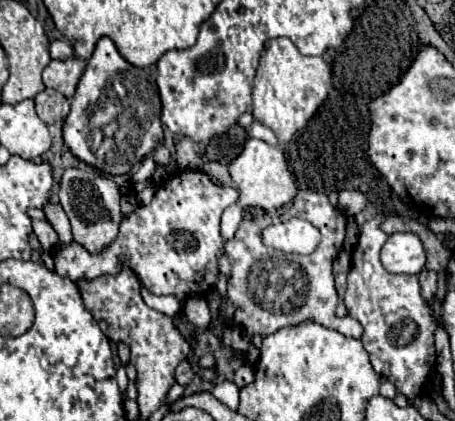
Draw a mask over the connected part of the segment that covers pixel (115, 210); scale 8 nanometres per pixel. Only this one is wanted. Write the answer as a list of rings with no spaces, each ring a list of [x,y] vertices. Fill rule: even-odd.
[[[68,168],[60,180],[60,206],[72,224],[74,242],[84,246],[90,254],[100,254],[118,236],[120,226],[120,192],[116,184],[98,172],[84,172],[80,168]]]

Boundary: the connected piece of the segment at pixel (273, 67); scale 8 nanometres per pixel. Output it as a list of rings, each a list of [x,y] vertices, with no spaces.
[[[272,38],[266,42],[252,88],[252,114],[268,126],[280,144],[292,140],[314,116],[318,106],[326,100],[332,86],[332,70],[320,56],[304,56],[288,38]]]

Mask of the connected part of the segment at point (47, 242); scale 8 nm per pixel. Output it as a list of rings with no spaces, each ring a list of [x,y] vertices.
[[[34,220],[32,226],[34,226],[34,234],[36,234],[36,238],[40,240],[40,246],[42,246],[44,250],[52,252],[52,250],[56,250],[56,248],[60,246],[60,242],[58,242],[58,234],[54,232],[54,228],[52,228],[48,222]]]

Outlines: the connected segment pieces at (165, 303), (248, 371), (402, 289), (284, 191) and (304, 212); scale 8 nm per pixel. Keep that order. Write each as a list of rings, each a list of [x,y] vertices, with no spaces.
[[[140,284],[140,294],[150,308],[154,308],[158,312],[164,312],[170,318],[174,318],[180,312],[180,302],[174,296],[154,296],[154,294],[148,292],[148,288],[144,284]]]
[[[240,366],[236,372],[234,372],[234,382],[242,388],[242,386],[246,386],[248,382],[252,382],[252,378],[254,378],[254,370],[250,368],[250,366]]]
[[[384,214],[368,220],[362,226],[358,246],[352,254],[352,270],[348,274],[346,308],[364,326],[364,348],[370,354],[374,370],[386,376],[400,394],[406,398],[416,398],[436,364],[434,332],[436,320],[432,308],[422,298],[420,282],[416,274],[390,274],[384,270],[380,251],[388,236],[378,228]]]
[[[248,138],[242,154],[230,164],[230,176],[240,190],[242,208],[254,206],[254,208],[262,208],[262,210],[278,210],[278,208],[286,206],[288,202],[292,202],[298,192],[298,188],[292,180],[292,174],[288,172],[288,164],[286,164],[282,150],[268,146],[266,142],[256,140],[256,138]]]
[[[300,190],[298,192],[296,200],[292,202],[292,208],[288,210],[288,218],[290,216],[304,218],[320,230],[322,240],[320,240],[314,254],[308,254],[308,256],[284,254],[284,252],[274,250],[274,248],[264,246],[260,234],[262,234],[262,228],[266,228],[272,222],[270,216],[266,216],[266,214],[250,218],[250,220],[244,218],[236,230],[236,236],[226,242],[226,256],[228,256],[228,262],[232,264],[232,278],[228,280],[228,302],[222,302],[222,316],[224,316],[224,320],[228,316],[230,322],[244,326],[248,336],[254,336],[256,332],[262,336],[268,336],[268,334],[274,334],[276,330],[284,328],[284,326],[292,326],[292,324],[302,322],[302,320],[320,320],[322,322],[322,316],[326,316],[328,310],[336,308],[338,298],[336,298],[336,288],[334,288],[332,262],[334,262],[342,242],[344,242],[346,218],[336,206],[330,204],[326,194],[314,194],[314,190]]]

